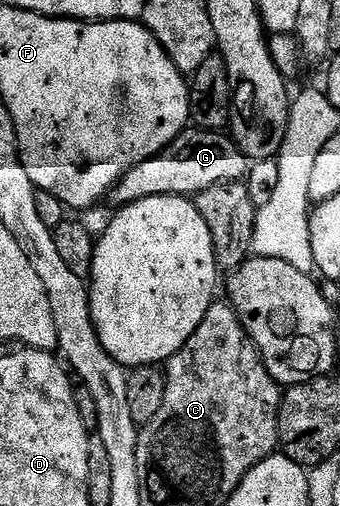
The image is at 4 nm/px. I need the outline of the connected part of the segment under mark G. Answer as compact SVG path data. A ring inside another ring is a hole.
M187 130L185 132L181 132L181 134L179 134L176 139L174 139L166 149L164 149L164 151L156 153L152 158L148 158L136 166L132 166L132 170L128 170L125 174L123 174L123 176L121 176L119 180L114 183L114 188L110 191L110 195L108 197L108 204L111 204L111 209L117 210L119 208L125 208L127 204L131 204L132 202L140 202L144 198L156 198L157 196L185 196L187 198L194 198L197 197L199 192L208 190L217 184L236 184L245 181L250 172L251 165L251 161L246 158L245 154L242 153L241 149L238 148L238 145L234 143L233 139L231 139L229 135L223 134L222 132Z

